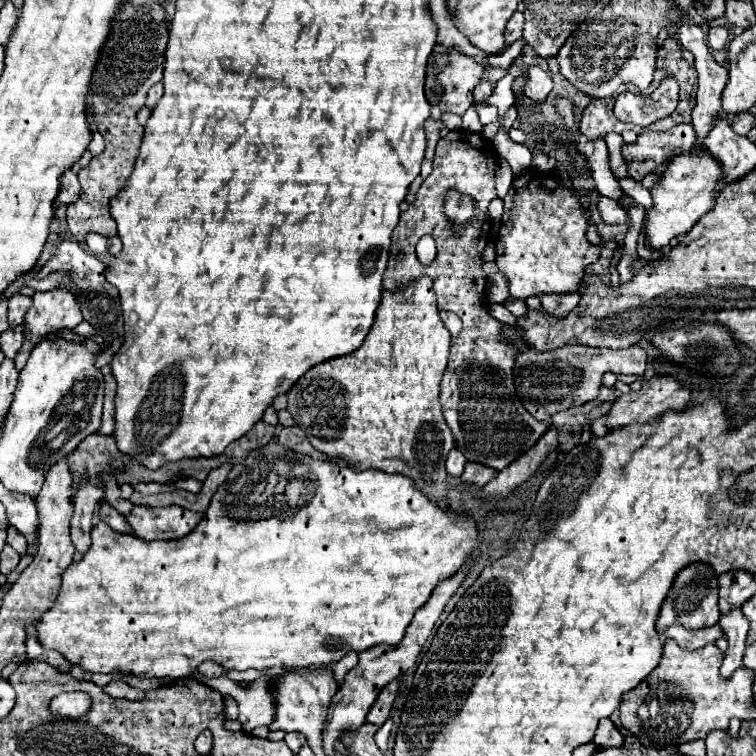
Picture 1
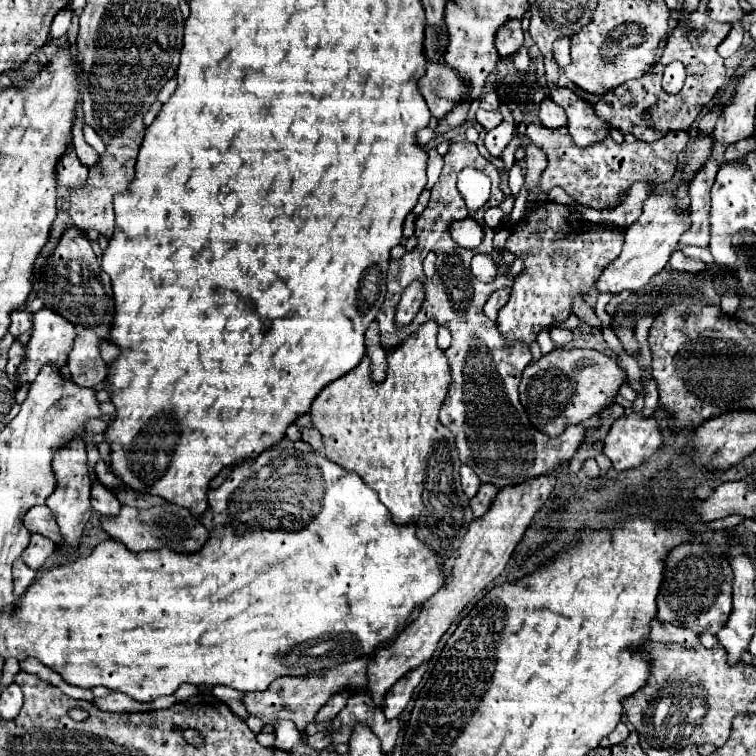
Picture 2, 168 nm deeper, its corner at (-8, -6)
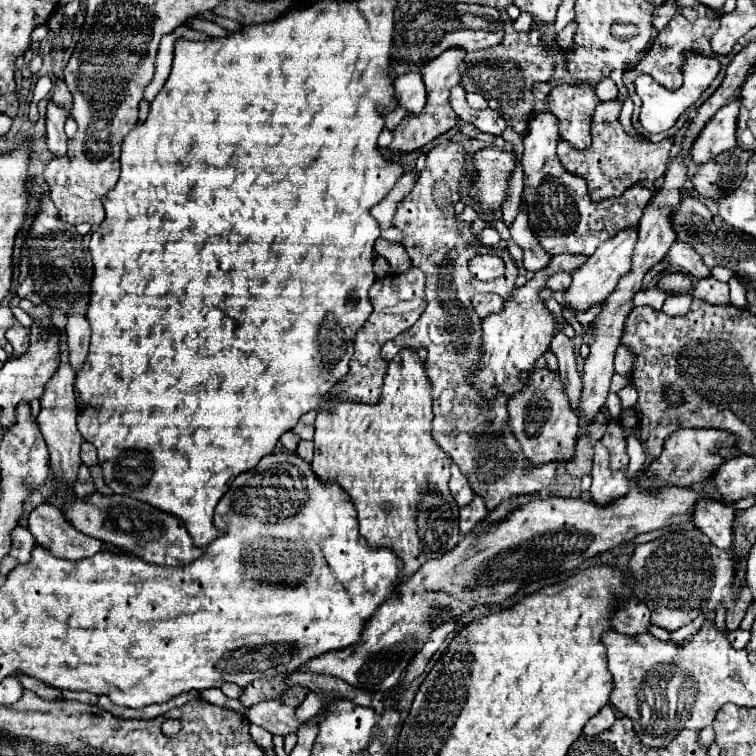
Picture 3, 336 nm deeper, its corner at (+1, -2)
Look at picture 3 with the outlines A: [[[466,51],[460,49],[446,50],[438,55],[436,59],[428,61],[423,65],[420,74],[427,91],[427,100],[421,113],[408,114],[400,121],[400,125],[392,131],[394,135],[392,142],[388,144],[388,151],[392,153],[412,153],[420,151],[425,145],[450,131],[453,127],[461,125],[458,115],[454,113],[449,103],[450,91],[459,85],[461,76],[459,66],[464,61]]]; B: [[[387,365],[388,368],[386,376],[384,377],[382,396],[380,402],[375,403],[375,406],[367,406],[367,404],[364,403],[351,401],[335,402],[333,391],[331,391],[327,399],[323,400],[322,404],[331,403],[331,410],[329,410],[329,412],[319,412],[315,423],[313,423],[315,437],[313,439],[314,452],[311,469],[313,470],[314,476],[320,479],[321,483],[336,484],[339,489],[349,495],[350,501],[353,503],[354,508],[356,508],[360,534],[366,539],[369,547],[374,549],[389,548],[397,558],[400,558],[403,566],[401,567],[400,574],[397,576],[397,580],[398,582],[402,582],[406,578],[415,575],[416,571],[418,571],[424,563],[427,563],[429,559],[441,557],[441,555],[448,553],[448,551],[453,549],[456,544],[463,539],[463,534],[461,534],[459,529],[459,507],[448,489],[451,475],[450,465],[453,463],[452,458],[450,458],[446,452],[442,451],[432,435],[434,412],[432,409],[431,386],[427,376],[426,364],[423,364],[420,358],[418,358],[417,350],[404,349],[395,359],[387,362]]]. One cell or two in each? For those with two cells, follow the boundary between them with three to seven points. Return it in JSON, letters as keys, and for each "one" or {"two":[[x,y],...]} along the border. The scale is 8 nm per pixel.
{"A":"one","B":"one"}

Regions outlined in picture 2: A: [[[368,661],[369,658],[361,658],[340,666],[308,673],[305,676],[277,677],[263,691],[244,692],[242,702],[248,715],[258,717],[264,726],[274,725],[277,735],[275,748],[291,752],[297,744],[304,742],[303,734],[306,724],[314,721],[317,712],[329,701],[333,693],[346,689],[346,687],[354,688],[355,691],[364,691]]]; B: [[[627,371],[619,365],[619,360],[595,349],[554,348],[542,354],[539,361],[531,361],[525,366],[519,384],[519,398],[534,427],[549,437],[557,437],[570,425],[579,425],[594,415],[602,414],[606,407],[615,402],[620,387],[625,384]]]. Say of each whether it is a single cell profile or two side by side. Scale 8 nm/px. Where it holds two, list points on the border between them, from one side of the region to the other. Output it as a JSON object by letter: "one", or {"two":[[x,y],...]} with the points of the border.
{"A":{"two":[[273,724],[276,721],[289,720],[302,735]]},"B":"one"}

